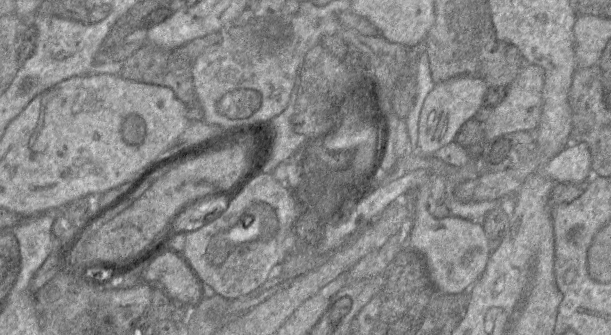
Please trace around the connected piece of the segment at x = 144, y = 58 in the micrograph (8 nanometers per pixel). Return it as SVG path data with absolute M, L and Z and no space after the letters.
M214 32L204 37L196 38L173 50L161 49L146 43L123 61L120 75L137 82L169 87L184 104L196 103L196 91L192 75L193 64L205 49L220 43L222 39L223 32Z

